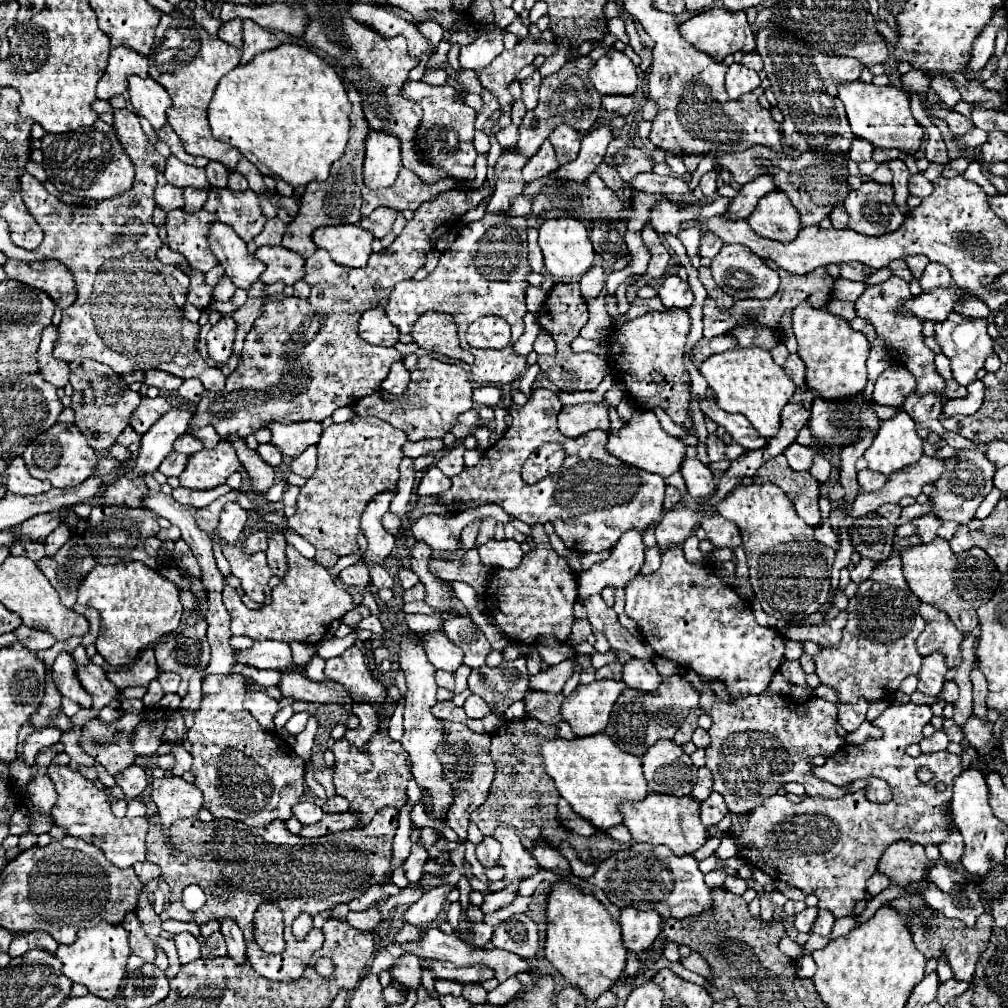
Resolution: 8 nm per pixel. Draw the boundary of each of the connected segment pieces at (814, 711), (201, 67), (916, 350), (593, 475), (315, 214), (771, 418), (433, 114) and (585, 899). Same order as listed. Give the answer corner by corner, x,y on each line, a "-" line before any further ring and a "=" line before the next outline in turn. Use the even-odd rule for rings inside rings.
692,670
686,672
686,680
700,692
700,708
712,718
712,728
708,730
712,744
706,748
706,766
714,776
714,792
724,796
730,812
752,812
770,794
776,794
782,788
778,778
784,778
784,784
800,782
808,796
840,798
846,790
864,790
870,802
890,800
890,786
878,778
864,778
848,788
838,788
814,776
810,758
818,754
828,758
844,744
844,738
836,732
838,704
828,700
788,700
780,694
756,694
724,702
716,700
=
182,12
162,14
160,24
156,28
152,54
148,56
148,60
152,60
150,78
162,84
172,98
172,106
166,110
166,116
168,124
180,136
184,150
192,156
206,156
210,160
216,160
228,170
232,170
242,154
236,148
212,138
206,108
220,78
240,64
242,52
230,46
228,42
220,40
218,36
210,36
204,28
190,26
188,22
194,22
194,18
184,16
=
890,276
886,282
876,284
876,286
866,286
862,296
854,302
856,316
866,318
874,328
876,334
886,342
886,348
892,356
892,360
900,366
906,366
914,378
916,378
916,392
926,394
926,392
944,392
944,378
936,372
934,368
934,352
924,346
924,336
922,336
922,322
916,320
912,314
898,314
896,306
904,304
910,300
910,288
904,280
=
538,388
524,406
512,404
508,412
514,418
514,424
482,454
476,466
466,466
452,478
452,488
438,496
440,506
450,512
464,512
484,504
498,504
508,516
529,526
550,522
566,548
576,554
610,550
624,532
644,532
646,528
656,526
662,518
664,478
628,466
608,454
608,434
602,430
590,430
578,438
564,438
556,426
560,408
558,396
546,388
-
554,438
564,438
562,446
566,448
566,460
562,468
538,484
522,482
520,470
528,454
538,448
538,442
552,442
=
348,84
346,86
348,92
348,100
352,104
352,112
350,112
350,140
346,144
344,156
340,156
340,160
336,160
336,164
332,164
330,168
330,176
324,182
310,182
306,186
306,192
300,198
300,208
298,214
294,216
292,224
288,224
286,234
282,238
282,246
298,252
302,256
312,256
316,252
316,244
312,242
312,232
320,226
330,224
340,224
340,220
348,220
352,224
360,222
360,206
362,206
362,162
364,162
364,140
368,138
368,122
364,120
364,110
362,110
362,100
360,94
356,92
356,86
=
736,348
702,362
700,374
716,392
716,402
724,412
744,414
762,438
772,438
780,430
780,412
792,398
796,386
784,370
772,360
768,350
762,348
=
406,82
402,88
402,96
420,104
420,108
424,110
424,118
418,128
416,146
420,154
426,158
426,162
432,164
434,168
440,168
452,174
454,178
474,180
476,176
474,162
478,156
472,144
474,132
476,132
474,130
476,112
464,104
460,92
452,86
430,86
426,82
=
556,882
548,890
544,956
572,986
580,988
588,1000
596,1000
606,992
626,968
620,924
594,894
568,882

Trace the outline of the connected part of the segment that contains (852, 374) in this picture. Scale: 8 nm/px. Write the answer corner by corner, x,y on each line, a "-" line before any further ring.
810,304
794,308
792,328
798,340
798,356
806,364
806,384
810,390
816,390
824,400
844,400
844,396
858,396
864,392
870,344
862,332
852,330
844,318
832,316
826,310
816,310

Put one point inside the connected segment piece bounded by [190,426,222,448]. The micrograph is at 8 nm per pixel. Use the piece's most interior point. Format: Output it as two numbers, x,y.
209,436

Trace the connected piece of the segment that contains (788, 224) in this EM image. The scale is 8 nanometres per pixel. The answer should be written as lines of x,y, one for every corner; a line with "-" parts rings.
774,190
760,198
756,210
748,216
748,224
758,236
788,244
800,230
800,216
788,196

